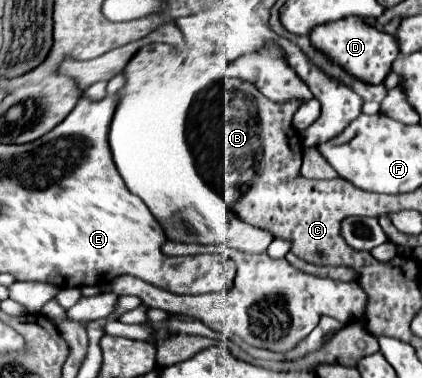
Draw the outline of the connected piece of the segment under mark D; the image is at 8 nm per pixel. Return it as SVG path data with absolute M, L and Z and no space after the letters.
M355 16L317 26L309 34L309 40L321 54L331 58L351 76L359 76L359 80L367 80L367 84L381 84L387 72L391 70L393 60L399 56L397 40L393 36L379 32L375 26L367 26L361 18Z

